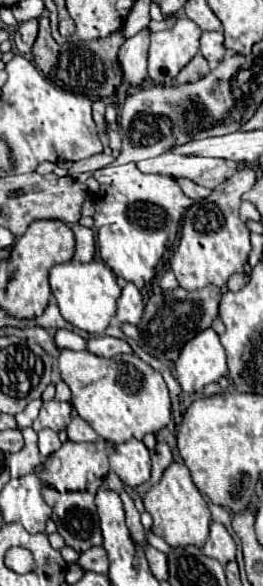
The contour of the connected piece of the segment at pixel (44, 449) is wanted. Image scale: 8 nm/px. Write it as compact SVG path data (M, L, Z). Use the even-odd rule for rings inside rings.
M47 428L39 432L39 452L41 452L43 458L47 458L55 450L59 450L59 446L61 446L61 440L59 440L57 432L47 430Z

